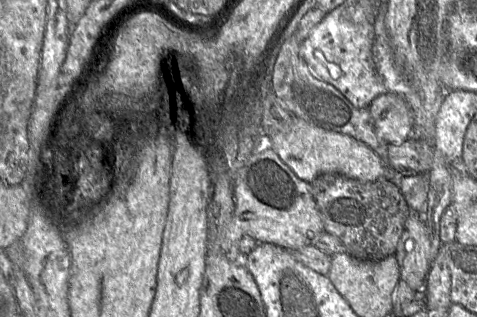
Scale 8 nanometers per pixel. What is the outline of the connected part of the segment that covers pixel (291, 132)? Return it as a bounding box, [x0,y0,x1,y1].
[269,115,402,188]

